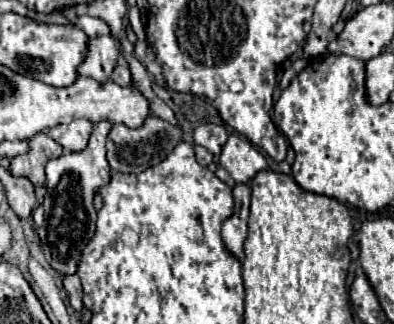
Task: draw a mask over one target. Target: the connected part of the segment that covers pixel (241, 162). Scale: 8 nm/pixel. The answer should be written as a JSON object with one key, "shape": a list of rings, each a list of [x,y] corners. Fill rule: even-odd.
{"shape":[[[232,133],[222,147],[220,165],[236,183],[250,183],[256,173],[266,169],[266,157],[250,141]]]}

